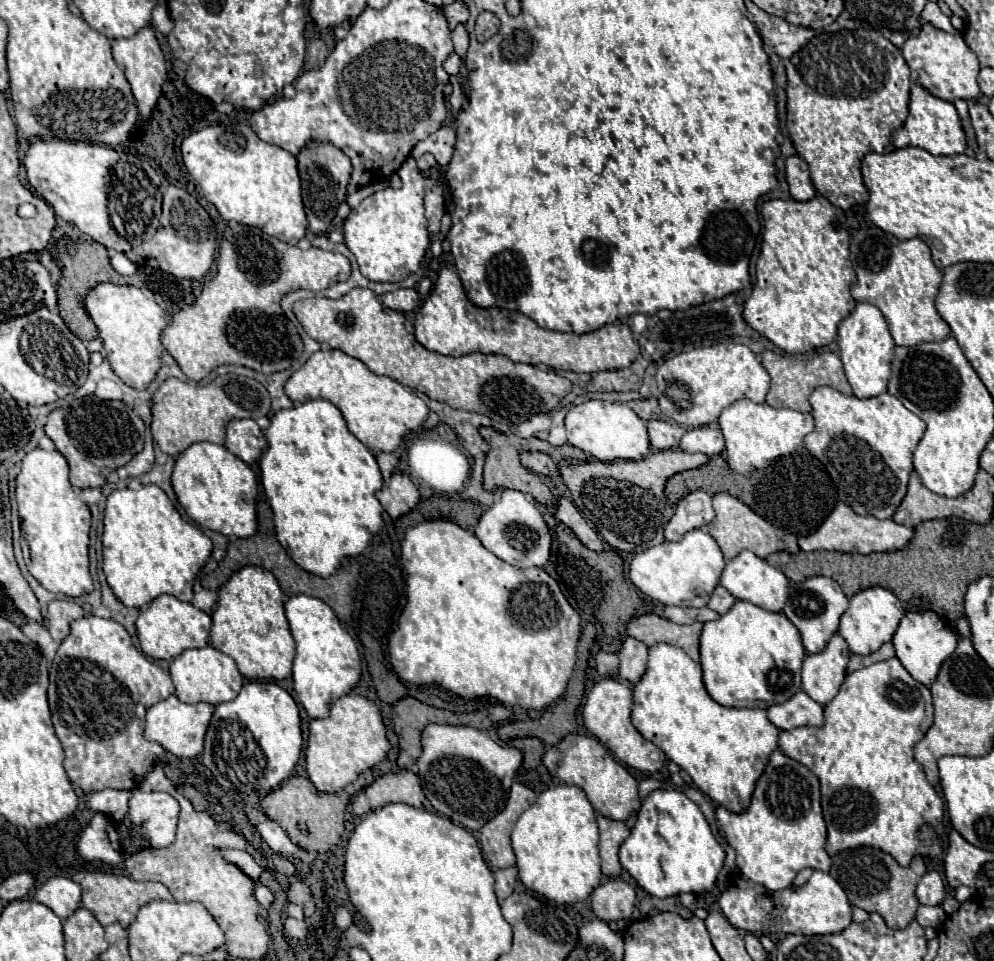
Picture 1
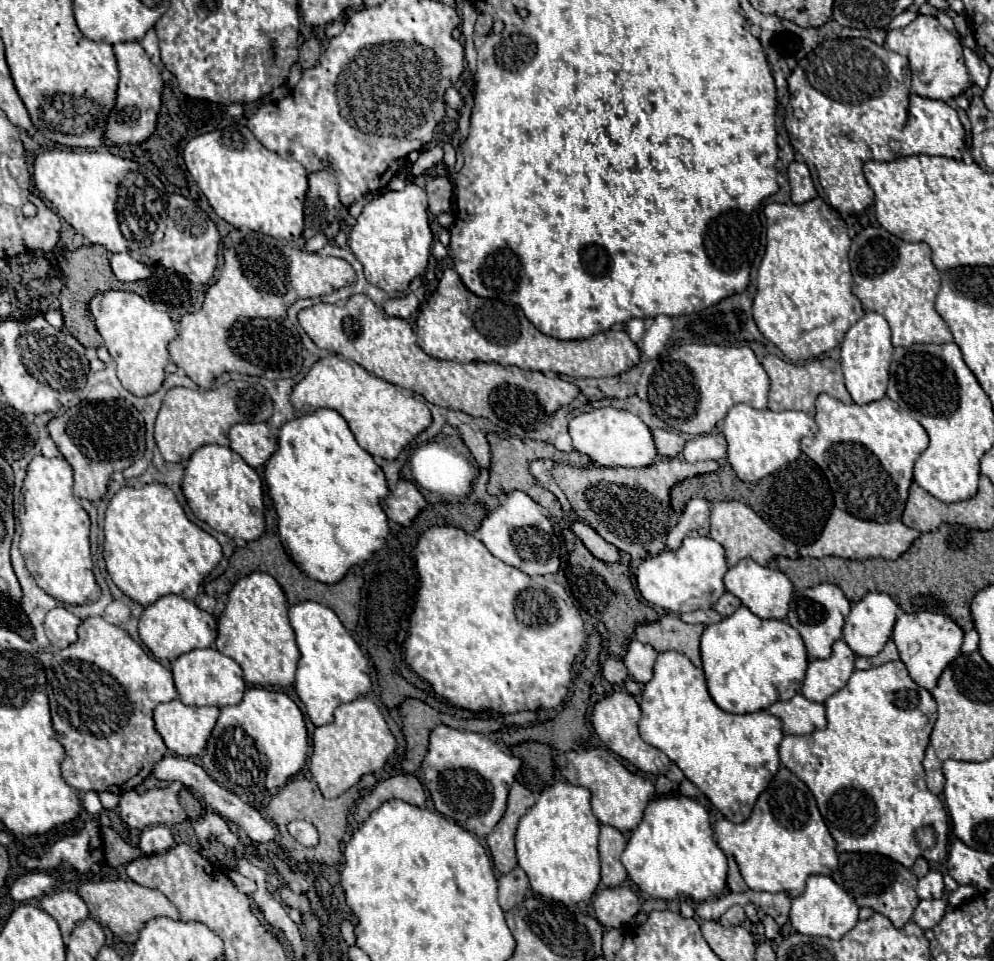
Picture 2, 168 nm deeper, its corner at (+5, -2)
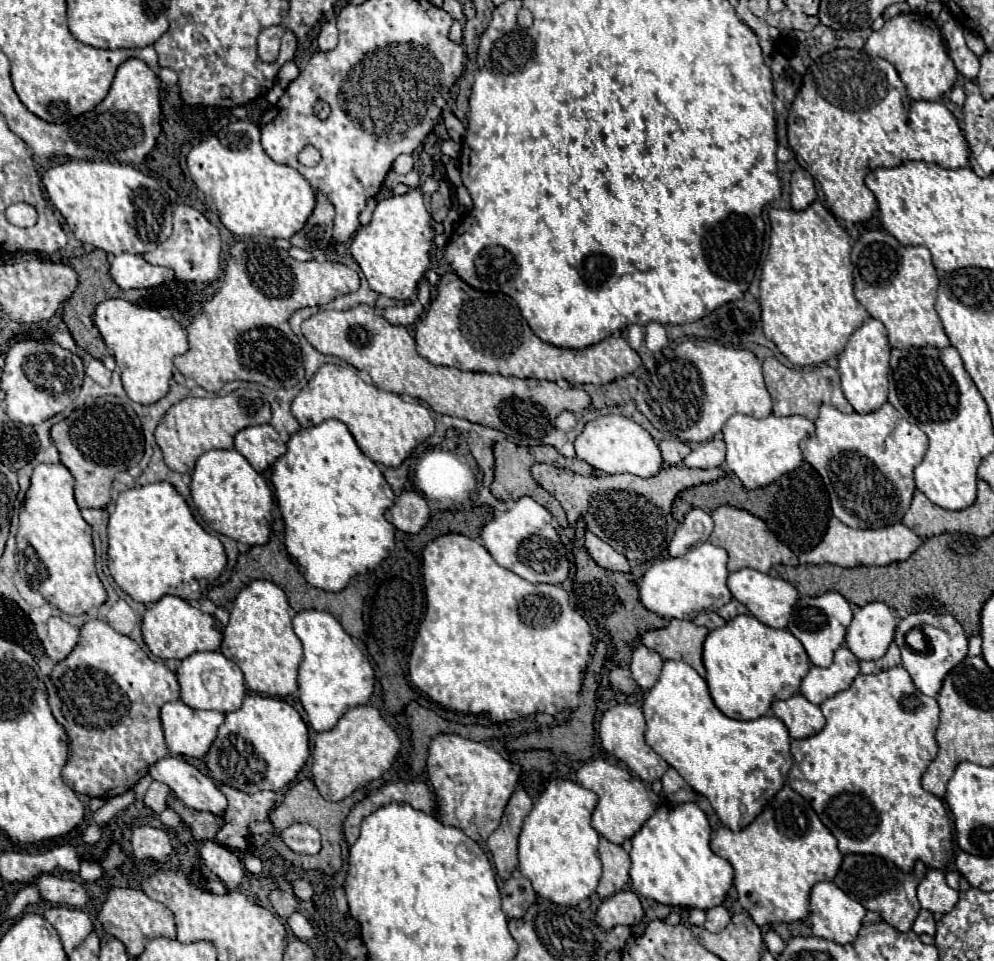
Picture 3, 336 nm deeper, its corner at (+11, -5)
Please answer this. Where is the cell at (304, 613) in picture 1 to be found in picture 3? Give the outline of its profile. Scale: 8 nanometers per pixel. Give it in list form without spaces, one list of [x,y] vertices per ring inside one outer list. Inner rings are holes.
[[[300,611],[294,615],[292,625],[304,647],[304,661],[298,667],[300,703],[308,713],[308,721],[314,731],[328,731],[336,725],[346,709],[368,703],[374,691],[372,665],[342,629],[342,625],[326,611]]]

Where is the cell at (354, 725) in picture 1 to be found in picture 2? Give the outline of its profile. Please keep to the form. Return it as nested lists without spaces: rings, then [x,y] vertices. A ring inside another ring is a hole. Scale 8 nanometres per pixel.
[[[358,698],[340,704],[334,712],[334,722],[316,728],[312,736],[310,772],[324,798],[338,798],[348,788],[360,782],[364,774],[378,772],[396,750],[396,738],[390,732],[378,706],[368,698]]]

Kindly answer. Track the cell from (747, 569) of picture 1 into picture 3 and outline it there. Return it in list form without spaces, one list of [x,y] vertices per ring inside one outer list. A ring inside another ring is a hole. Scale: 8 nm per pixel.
[[[740,569],[728,575],[728,589],[734,599],[738,599],[758,621],[764,625],[784,629],[788,623],[788,617],[792,613],[792,605],[798,599],[798,591],[780,577],[770,577],[766,573],[760,573],[756,569]]]

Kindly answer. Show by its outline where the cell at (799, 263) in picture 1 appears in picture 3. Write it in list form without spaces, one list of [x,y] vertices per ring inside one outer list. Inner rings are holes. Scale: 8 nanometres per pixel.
[[[818,201],[804,211],[770,209],[768,211],[772,233],[770,249],[760,275],[760,307],[764,335],[776,343],[778,351],[794,365],[816,365],[838,355],[848,337],[870,315],[854,297],[854,279],[850,263],[850,235],[838,225],[836,217]]]

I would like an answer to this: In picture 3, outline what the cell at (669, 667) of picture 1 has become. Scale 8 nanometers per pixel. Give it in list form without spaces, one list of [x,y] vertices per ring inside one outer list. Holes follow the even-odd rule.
[[[664,661],[660,679],[648,691],[642,711],[646,717],[646,745],[650,745],[668,765],[672,765],[696,793],[704,795],[710,801],[716,815],[728,829],[740,831],[750,825],[754,817],[762,811],[762,807],[786,783],[792,755],[790,735],[788,729],[784,729],[784,723],[772,715],[762,715],[754,721],[738,721],[726,717],[714,705],[706,681],[688,663]]]

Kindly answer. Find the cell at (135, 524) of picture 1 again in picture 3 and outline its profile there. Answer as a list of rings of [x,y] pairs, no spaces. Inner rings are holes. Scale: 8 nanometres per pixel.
[[[158,481],[118,495],[108,521],[108,569],[116,585],[134,601],[148,605],[164,595],[176,595],[194,603],[224,567],[222,543],[194,521],[186,501],[170,483]]]

